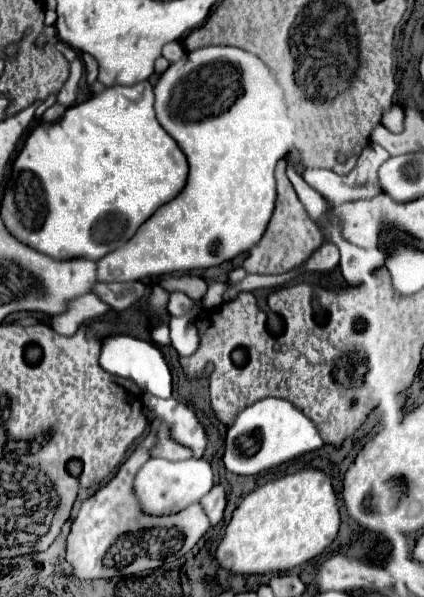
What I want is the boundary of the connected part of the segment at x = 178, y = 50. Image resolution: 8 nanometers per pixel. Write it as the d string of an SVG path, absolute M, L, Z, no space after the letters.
M178 42L166 44L162 49L162 56L165 57L170 63L175 62L183 55L184 51Z

